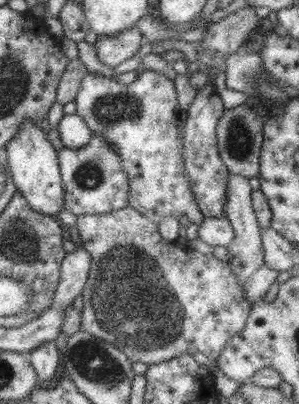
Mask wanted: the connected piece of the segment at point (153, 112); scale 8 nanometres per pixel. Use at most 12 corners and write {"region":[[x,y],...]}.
{"region":[[81,78],[75,113],[120,157],[126,206],[201,223],[173,80]]}

